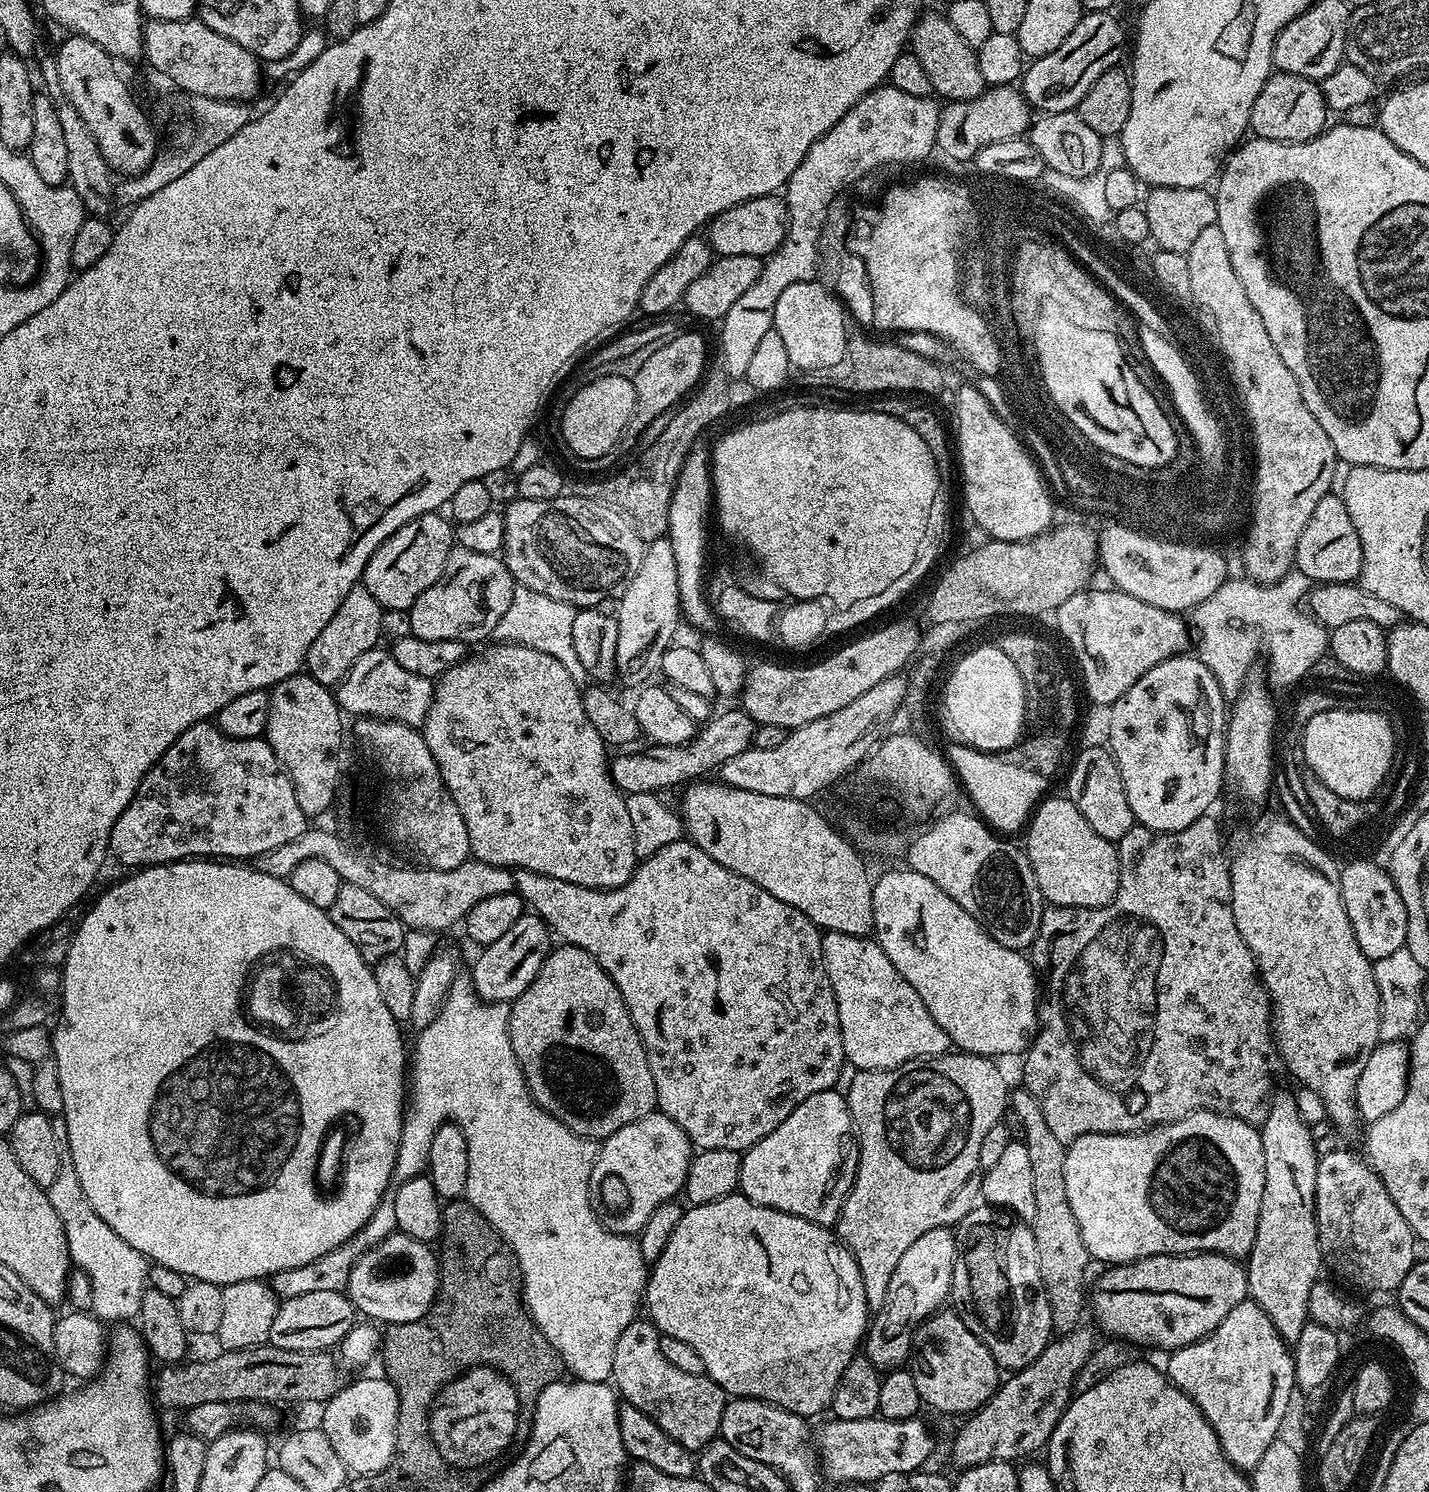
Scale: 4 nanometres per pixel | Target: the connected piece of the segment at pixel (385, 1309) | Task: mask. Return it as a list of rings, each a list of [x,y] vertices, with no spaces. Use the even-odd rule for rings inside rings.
[[[392,1230],[373,1248],[359,1253],[350,1270],[346,1295],[361,1317],[381,1325],[414,1322],[425,1316],[440,1291],[440,1261],[427,1243]]]

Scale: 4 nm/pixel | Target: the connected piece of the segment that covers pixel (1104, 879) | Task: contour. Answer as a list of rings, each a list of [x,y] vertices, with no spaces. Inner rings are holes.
[[[1067,795],[1051,796],[1037,804],[1026,825],[1026,855],[1034,870],[1038,890],[1049,905],[1058,908],[1106,906],[1120,889],[1120,853],[1117,845],[1097,834]]]

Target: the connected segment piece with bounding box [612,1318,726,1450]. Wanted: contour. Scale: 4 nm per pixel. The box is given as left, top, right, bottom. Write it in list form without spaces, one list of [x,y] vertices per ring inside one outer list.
[[[648,1318],[634,1319],[630,1326],[626,1326],[626,1330],[622,1330],[618,1346],[614,1346],[614,1387],[627,1403],[633,1404],[635,1408],[642,1410],[642,1414],[658,1422],[658,1426],[662,1426],[662,1430],[666,1430],[666,1434],[670,1434],[674,1442],[678,1442],[683,1448],[703,1450],[721,1435],[720,1423],[726,1393],[706,1374],[679,1368],[664,1353],[660,1340],[662,1341],[662,1333]]]

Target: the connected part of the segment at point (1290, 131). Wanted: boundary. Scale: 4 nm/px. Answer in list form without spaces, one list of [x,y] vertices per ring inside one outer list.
[[[1277,71],[1269,76],[1266,86],[1262,86],[1262,94],[1258,94],[1254,101],[1254,110],[1250,110],[1250,128],[1262,140],[1302,142],[1313,140],[1329,127],[1328,116],[1330,109],[1323,87],[1317,81]]]

